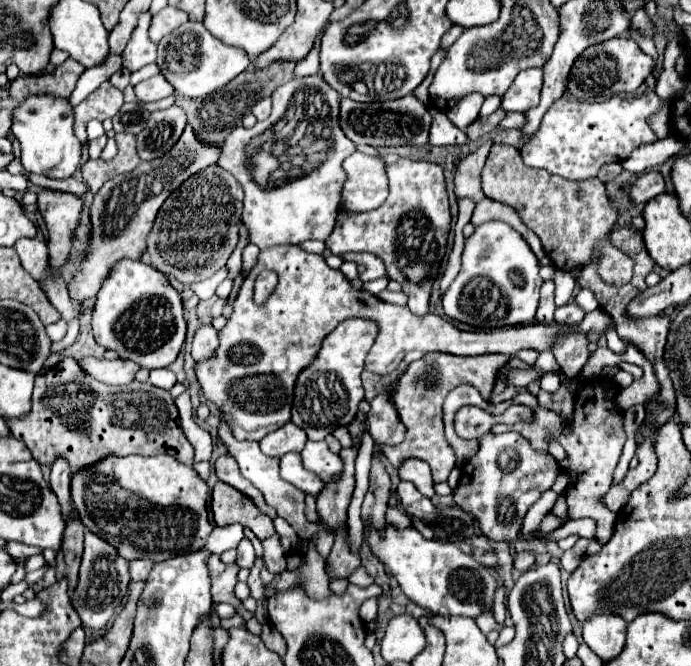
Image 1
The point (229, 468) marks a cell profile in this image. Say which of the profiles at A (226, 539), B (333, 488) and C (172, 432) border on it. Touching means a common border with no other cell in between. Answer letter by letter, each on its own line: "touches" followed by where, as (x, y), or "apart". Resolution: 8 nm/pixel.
A: apart
B: apart
C: apart

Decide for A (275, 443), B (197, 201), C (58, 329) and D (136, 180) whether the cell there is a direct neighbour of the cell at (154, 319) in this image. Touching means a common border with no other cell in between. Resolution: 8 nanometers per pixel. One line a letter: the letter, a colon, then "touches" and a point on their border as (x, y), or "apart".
A: apart
B: touches (159, 270)
C: apart
D: touches (111, 271)

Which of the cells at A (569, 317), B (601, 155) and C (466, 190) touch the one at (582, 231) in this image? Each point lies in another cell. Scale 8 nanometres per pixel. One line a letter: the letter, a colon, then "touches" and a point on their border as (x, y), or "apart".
A: apart
B: touches (552, 173)
C: touches (482, 170)

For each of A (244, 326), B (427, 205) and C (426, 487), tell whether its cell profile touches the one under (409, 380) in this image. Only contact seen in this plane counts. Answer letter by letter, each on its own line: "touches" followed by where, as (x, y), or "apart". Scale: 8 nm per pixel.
A: touches (467, 356)
B: apart
C: touches (421, 460)

